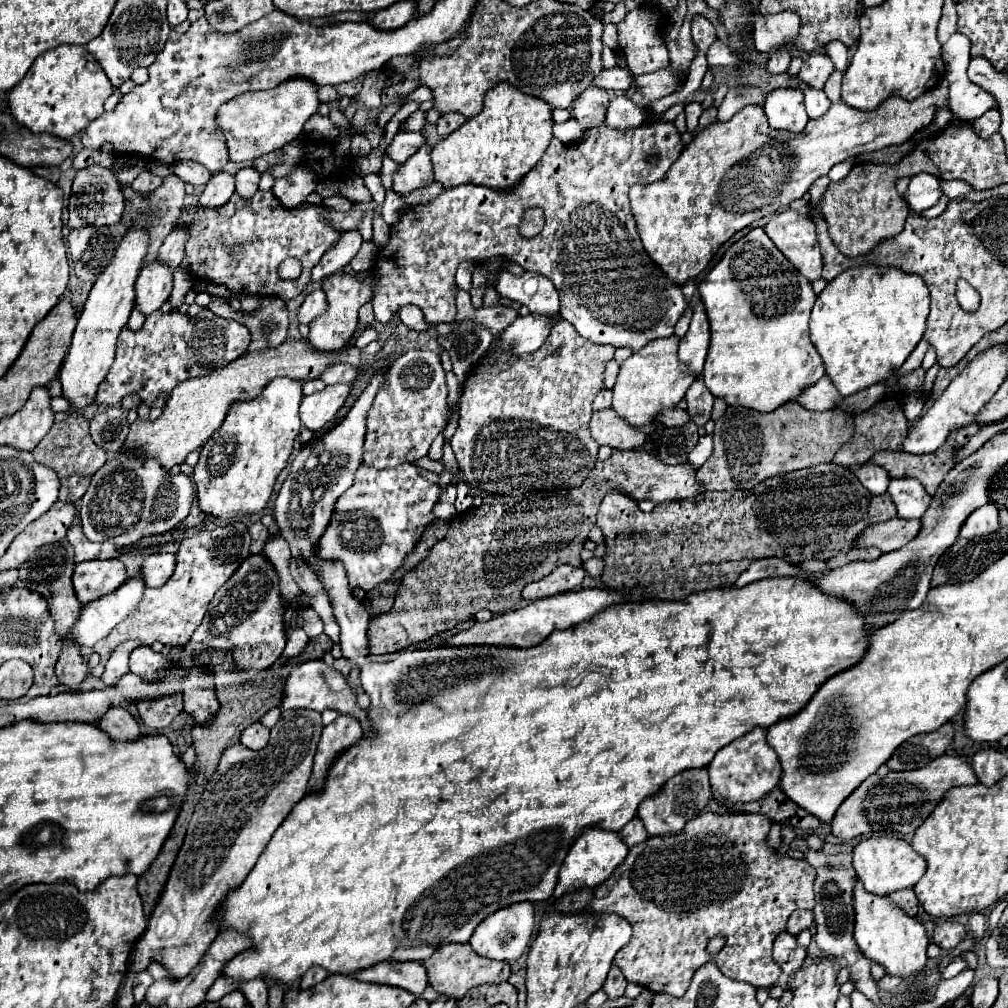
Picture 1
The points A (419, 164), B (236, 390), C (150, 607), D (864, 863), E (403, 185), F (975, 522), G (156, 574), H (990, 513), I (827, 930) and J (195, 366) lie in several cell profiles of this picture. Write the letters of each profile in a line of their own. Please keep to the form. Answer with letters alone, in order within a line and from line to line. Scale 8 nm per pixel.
A E
B
C
D
F H
G
I
J

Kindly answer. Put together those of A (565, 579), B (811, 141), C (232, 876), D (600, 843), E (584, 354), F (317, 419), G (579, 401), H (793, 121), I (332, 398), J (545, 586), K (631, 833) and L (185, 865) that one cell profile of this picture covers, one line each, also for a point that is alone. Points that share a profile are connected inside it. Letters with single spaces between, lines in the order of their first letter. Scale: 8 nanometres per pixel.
A J
B
C L
D
E G
F I
H
K

